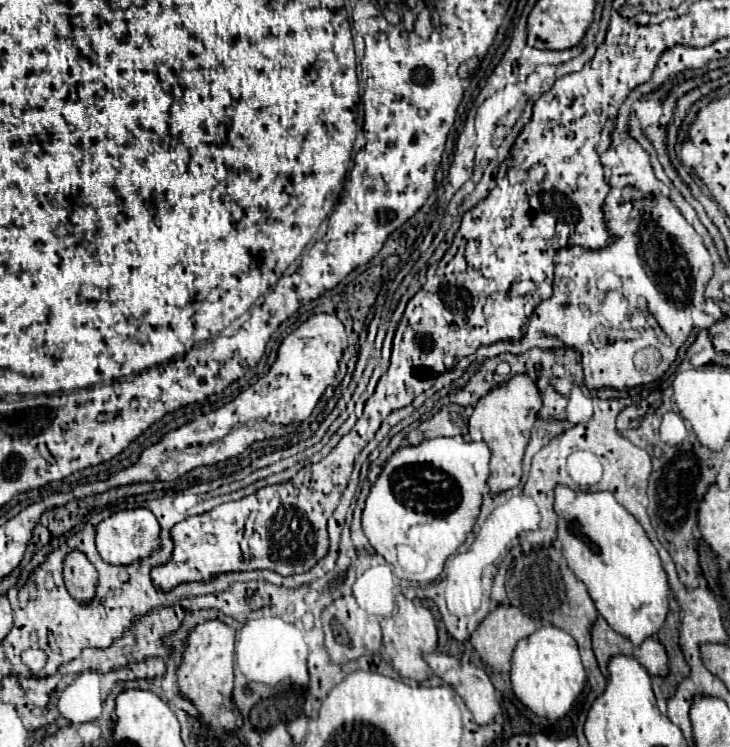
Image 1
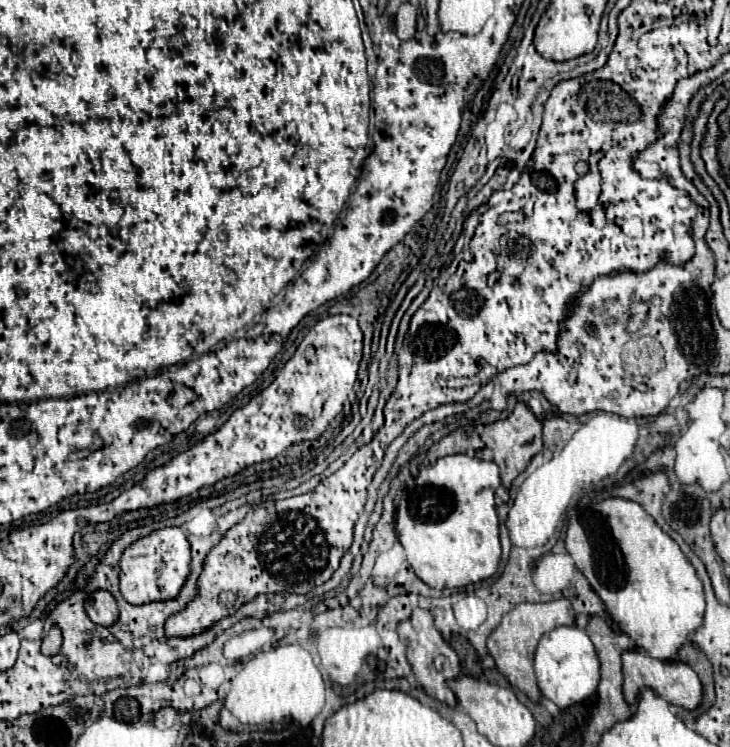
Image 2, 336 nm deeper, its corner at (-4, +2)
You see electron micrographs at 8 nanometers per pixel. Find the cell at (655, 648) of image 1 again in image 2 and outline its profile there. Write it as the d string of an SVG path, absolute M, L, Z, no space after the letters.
M628 650L622 654L622 670L624 670L624 698L628 704L636 704L640 690L642 688L650 688L654 690L658 696L662 696L666 702L682 706L686 710L694 710L700 702L702 702L702 684L698 674L684 662L676 662L676 660L656 660L648 654L642 654L638 650Z

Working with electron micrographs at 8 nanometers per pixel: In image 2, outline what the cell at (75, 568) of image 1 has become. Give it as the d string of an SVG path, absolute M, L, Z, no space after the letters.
M94 592L92 598L86 600L84 608L90 620L100 626L112 626L118 618L118 606L110 592Z

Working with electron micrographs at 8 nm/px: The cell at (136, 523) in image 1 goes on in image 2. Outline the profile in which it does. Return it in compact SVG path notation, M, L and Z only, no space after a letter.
M162 528L124 550L120 560L120 592L130 604L172 600L190 576L190 542L182 528Z

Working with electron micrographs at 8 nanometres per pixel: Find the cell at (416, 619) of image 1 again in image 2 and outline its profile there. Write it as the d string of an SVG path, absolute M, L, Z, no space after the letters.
M416 608L408 620L398 624L398 634L400 634L400 640L404 640L404 644L408 648L408 652L406 652L408 662L412 666L412 672L414 672L418 684L424 688L424 692L428 696L440 700L440 702L446 702L447 705L454 706L456 696L446 682L450 678L458 678L458 674L461 672L460 660L456 652L444 642L440 632L434 628L432 614L428 610Z

